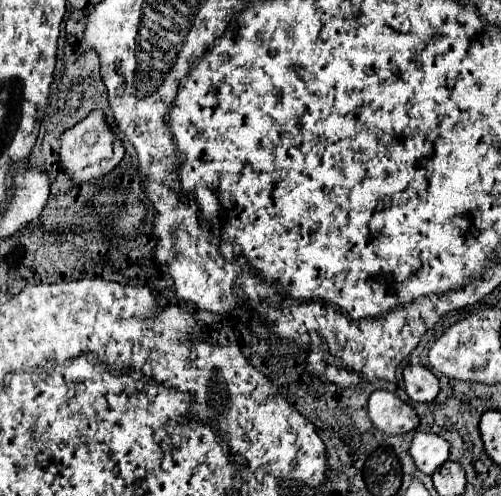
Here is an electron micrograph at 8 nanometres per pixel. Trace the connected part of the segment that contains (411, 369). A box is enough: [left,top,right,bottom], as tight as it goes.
[405,366,439,402]

